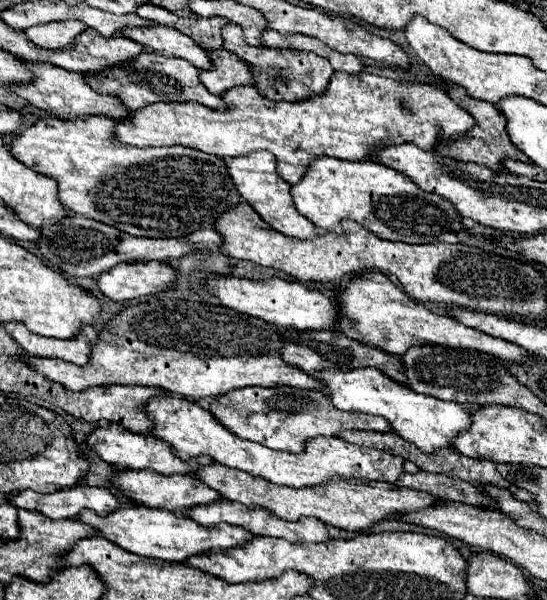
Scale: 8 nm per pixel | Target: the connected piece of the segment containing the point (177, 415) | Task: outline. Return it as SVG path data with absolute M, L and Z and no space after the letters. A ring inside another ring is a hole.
M165 394L163 398L151 398L143 410L145 410L145 414L149 414L149 420L153 422L153 430L151 430L153 436L165 440L175 450L175 454L181 456L183 460L193 458L195 454L197 456L205 454L219 464L243 470L251 476L265 478L279 486L305 488L305 486L323 484L329 478L385 480L385 482L393 484L403 474L403 462L405 462L403 458L393 456L389 452L375 450L375 448L355 446L337 436L309 438L309 442L305 442L305 450L301 454L277 452L277 450L265 448L257 442L241 440L239 436L229 434L229 430L225 430L207 410L203 410L193 400L185 400L185 398L171 396L171 394Z

